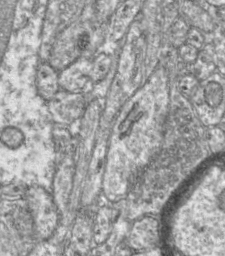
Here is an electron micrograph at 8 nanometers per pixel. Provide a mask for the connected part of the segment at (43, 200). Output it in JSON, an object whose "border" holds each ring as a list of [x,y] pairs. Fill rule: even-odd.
{"border":[[[29,186],[24,199],[28,203],[37,240],[49,239],[59,221],[59,213],[52,195],[47,193],[42,187]]]}

